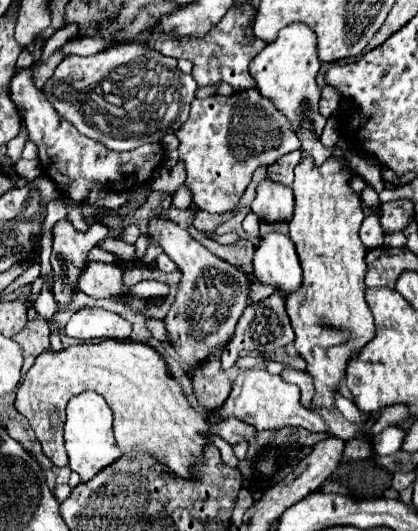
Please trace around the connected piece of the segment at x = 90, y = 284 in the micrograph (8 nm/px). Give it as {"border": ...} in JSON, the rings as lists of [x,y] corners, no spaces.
{"border":[[[88,262],[88,268],[84,268],[84,272],[80,272],[80,280],[76,284],[84,294],[88,294],[92,298],[124,296],[136,312],[146,314],[146,300],[132,298],[130,292],[122,288],[122,268],[116,264]]]}

